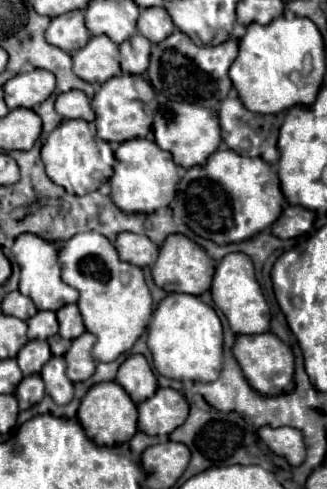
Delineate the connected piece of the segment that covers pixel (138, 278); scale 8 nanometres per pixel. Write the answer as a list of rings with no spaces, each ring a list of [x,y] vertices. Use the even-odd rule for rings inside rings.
[[[93,230],[79,232],[65,240],[59,248],[59,264],[63,282],[79,290],[77,306],[85,328],[97,338],[93,358],[99,362],[113,362],[123,352],[131,350],[137,338],[145,332],[153,312],[153,300],[141,268],[119,260],[115,246],[103,234]],[[121,272],[131,272],[131,280],[127,284],[121,282]]]

